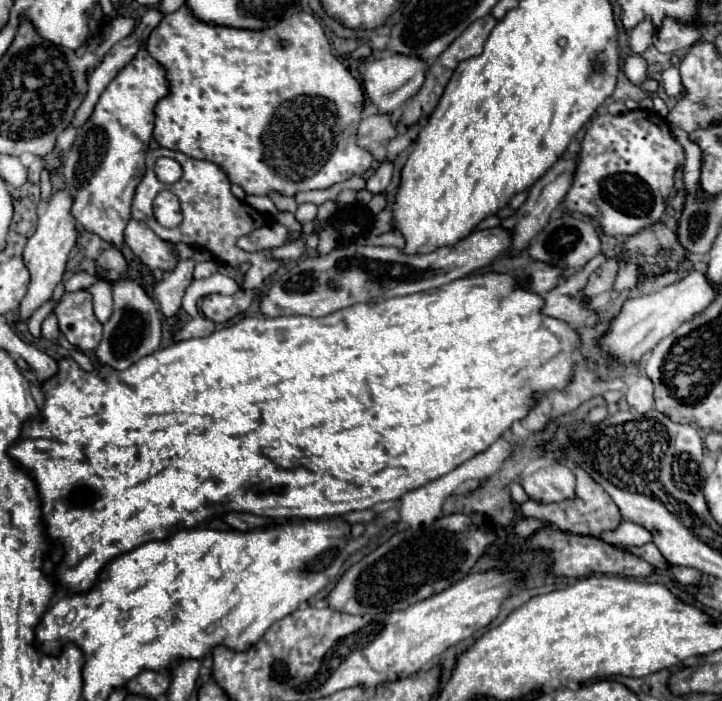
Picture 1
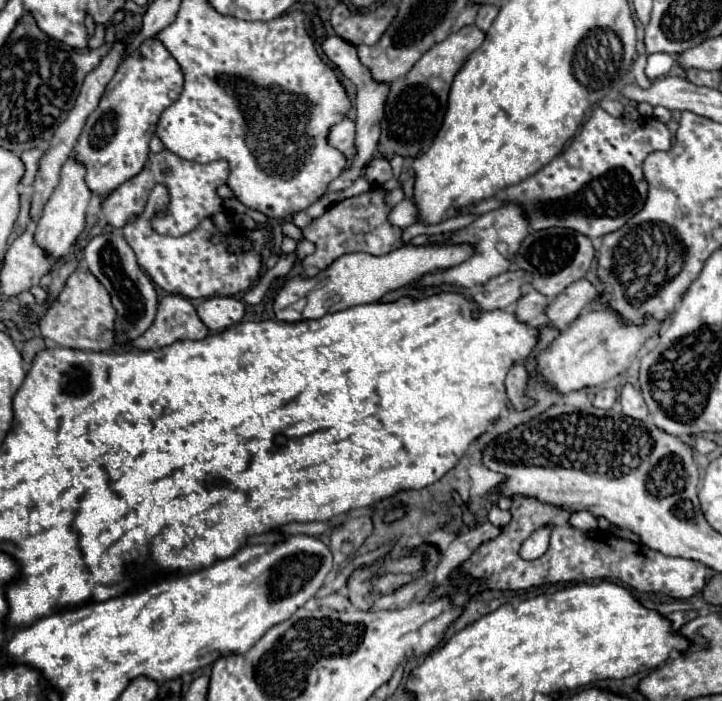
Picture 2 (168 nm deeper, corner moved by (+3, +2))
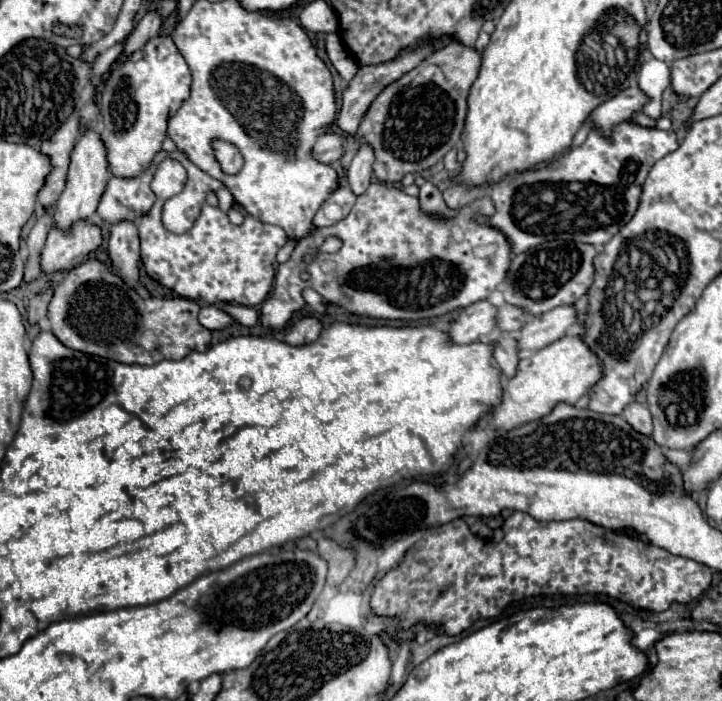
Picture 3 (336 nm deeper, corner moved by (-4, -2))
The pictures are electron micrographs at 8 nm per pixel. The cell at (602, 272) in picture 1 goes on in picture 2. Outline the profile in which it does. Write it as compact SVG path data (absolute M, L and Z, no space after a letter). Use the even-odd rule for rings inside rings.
M587 279L575 281L559 297L547 303L545 315L549 319L549 325L563 331L583 311L583 307L591 303L597 295L599 295L597 289Z

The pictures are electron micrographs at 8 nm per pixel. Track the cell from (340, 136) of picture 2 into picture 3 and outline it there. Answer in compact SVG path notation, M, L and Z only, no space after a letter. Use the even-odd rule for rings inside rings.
M326 133L318 137L314 145L314 157L322 163L334 163L346 153L346 139L338 133Z

